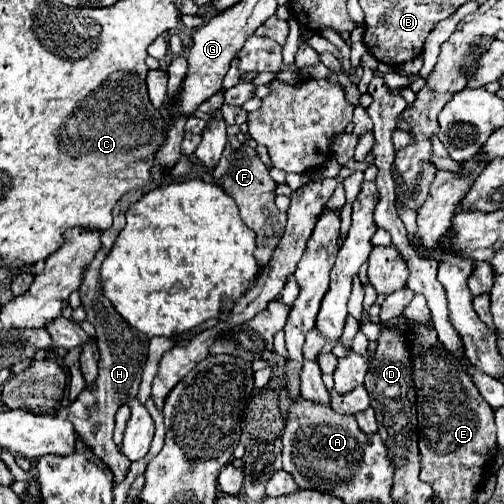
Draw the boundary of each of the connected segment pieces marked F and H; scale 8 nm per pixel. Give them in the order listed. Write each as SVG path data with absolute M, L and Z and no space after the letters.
M228 126L226 134L228 134L228 142L222 152L222 160L214 170L214 182L218 182L224 188L224 192L234 198L234 202L240 208L240 216L244 224L256 232L256 252L254 252L256 262L260 266L266 266L272 258L274 248L282 238L282 232L286 226L286 214L276 208L274 204L276 182L270 178L268 168L262 164L256 150L248 146L246 134L242 134L238 126Z
M184 116L174 118L174 124L168 130L168 140L162 146L162 152L158 152L158 156L154 156L154 168L150 168L152 180L150 184L146 184L146 188L138 188L138 190L130 190L126 196L122 196L120 202L114 206L114 224L112 228L102 232L102 250L96 254L94 262L90 264L86 278L80 286L80 298L82 298L82 306L86 310L86 320L96 328L96 342L98 342L98 350L100 350L100 362L98 362L98 376L94 384L88 384L86 390L80 392L80 396L76 398L76 402L70 404L70 422L74 424L76 432L80 434L82 442L112 470L114 474L114 484L120 484L128 470L130 470L130 462L118 452L118 446L112 440L112 432L114 432L114 416L118 412L118 408L122 404L126 404L128 396L136 396L138 386L140 386L140 378L142 378L142 368L146 364L148 358L148 338L142 336L140 332L136 332L134 328L130 328L130 324L126 324L126 320L122 320L118 316L118 312L114 310L114 306L110 304L110 300L106 300L102 296L102 280L100 280L100 264L106 258L106 254L110 252L118 232L124 228L126 224L126 212L134 201L138 201L144 192L150 192L152 188L158 188L164 182L164 176L170 172L170 168L174 168L182 156L180 152L180 144L184 138Z

